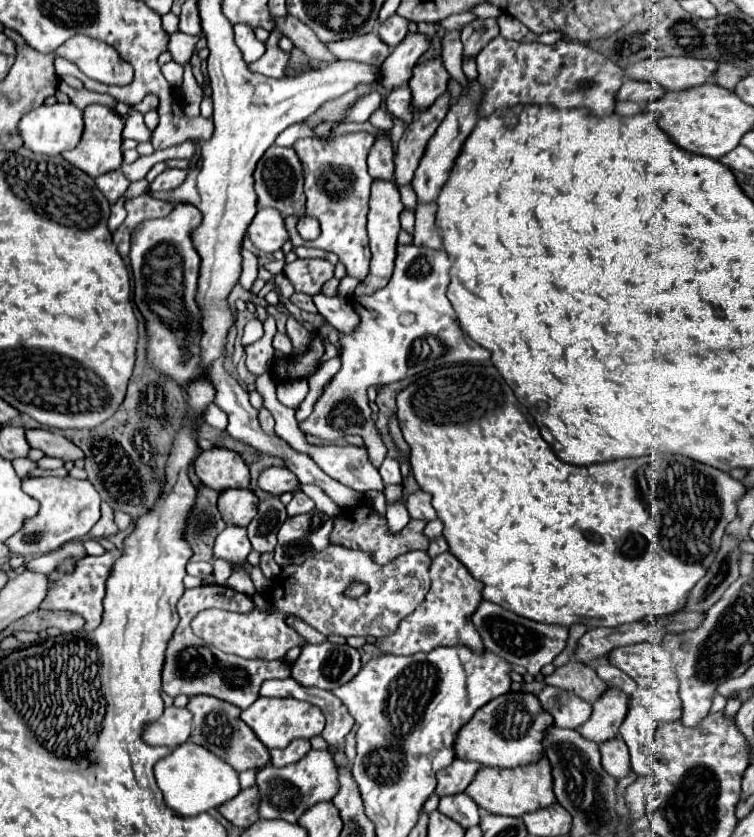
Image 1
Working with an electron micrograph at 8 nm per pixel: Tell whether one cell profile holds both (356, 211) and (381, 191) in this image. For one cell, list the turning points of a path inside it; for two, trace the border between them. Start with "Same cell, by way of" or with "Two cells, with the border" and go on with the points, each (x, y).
Two cells, with the border (360, 282), (367, 276), (368, 270), (370, 269), (370, 260), (372, 257), (371, 250), (370, 248), (368, 248), (367, 215), (371, 187), (374, 180)

